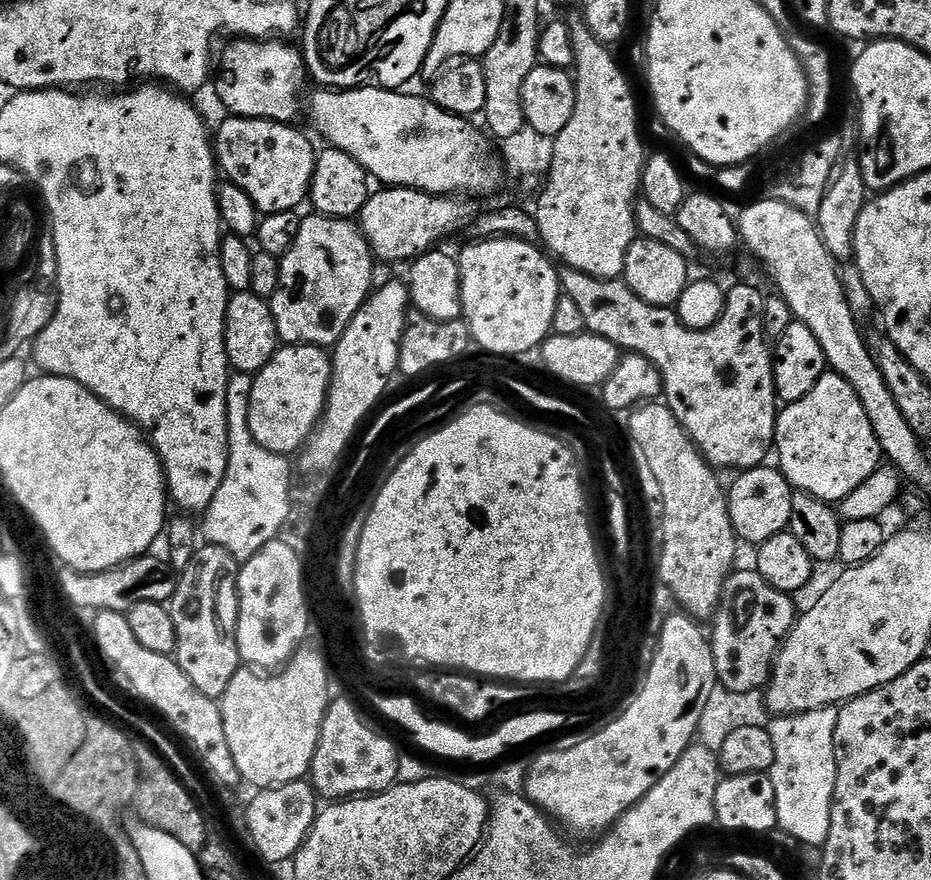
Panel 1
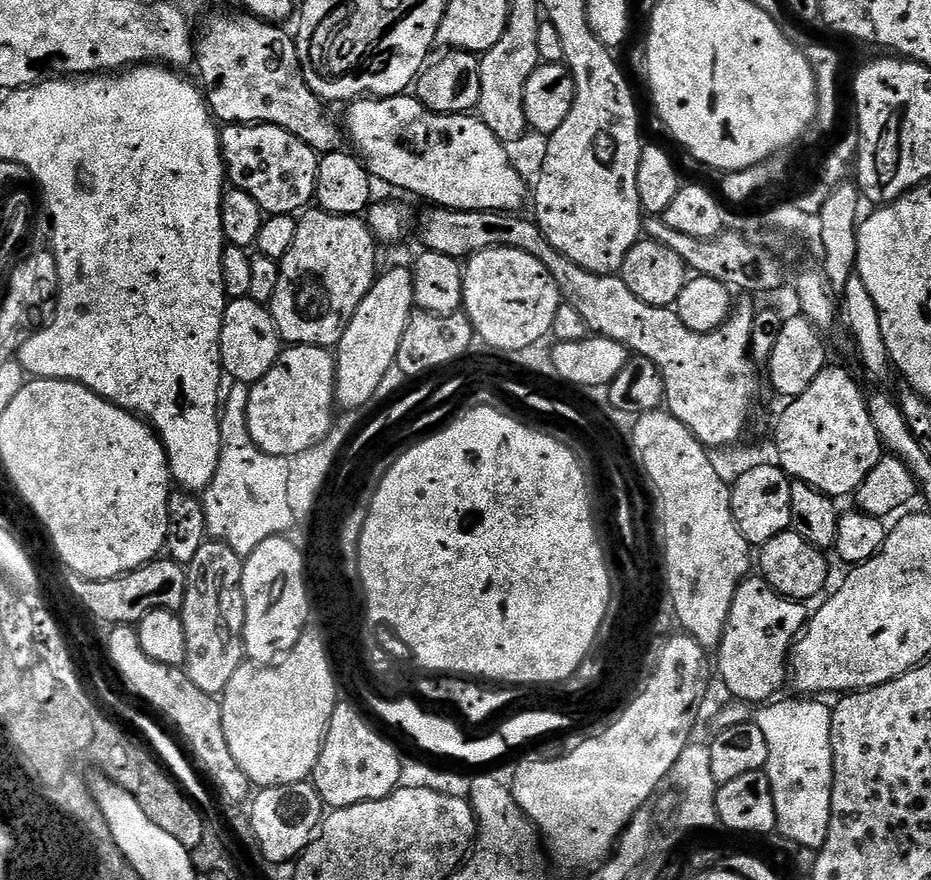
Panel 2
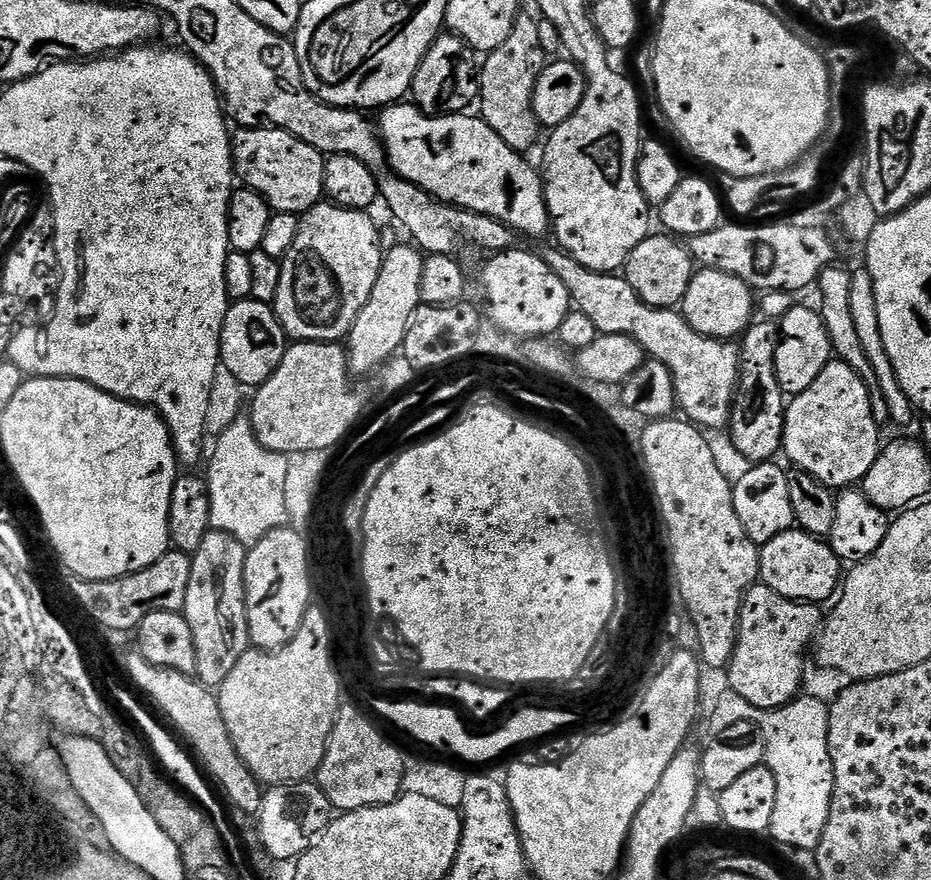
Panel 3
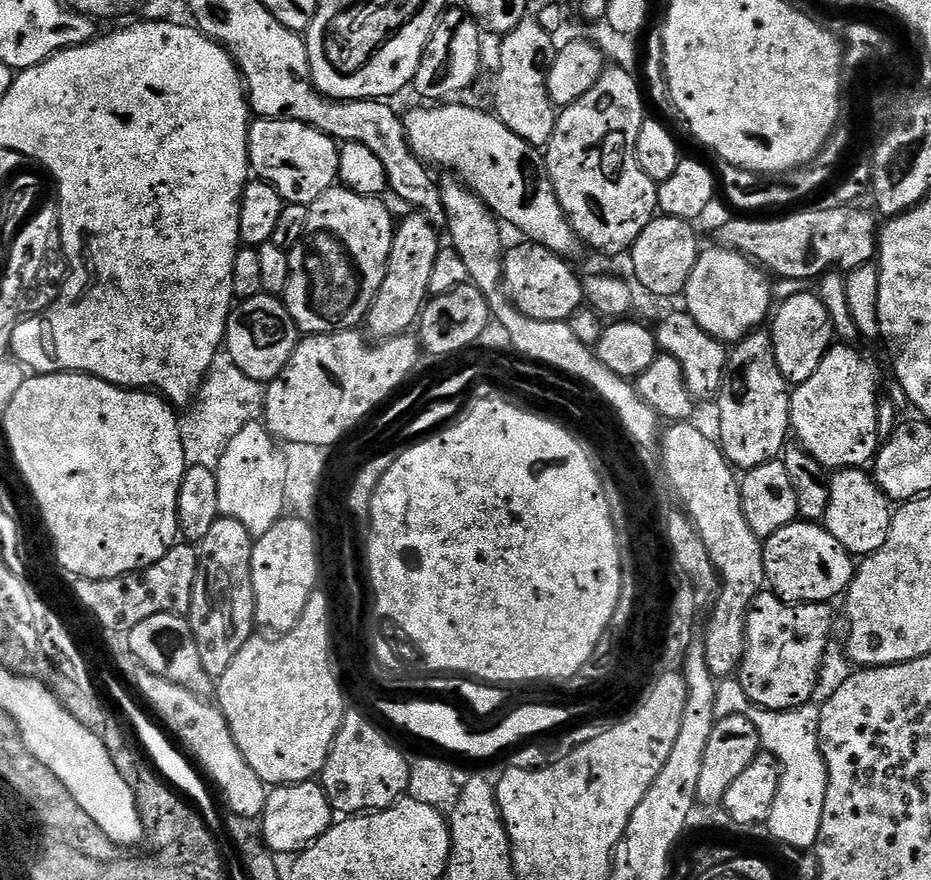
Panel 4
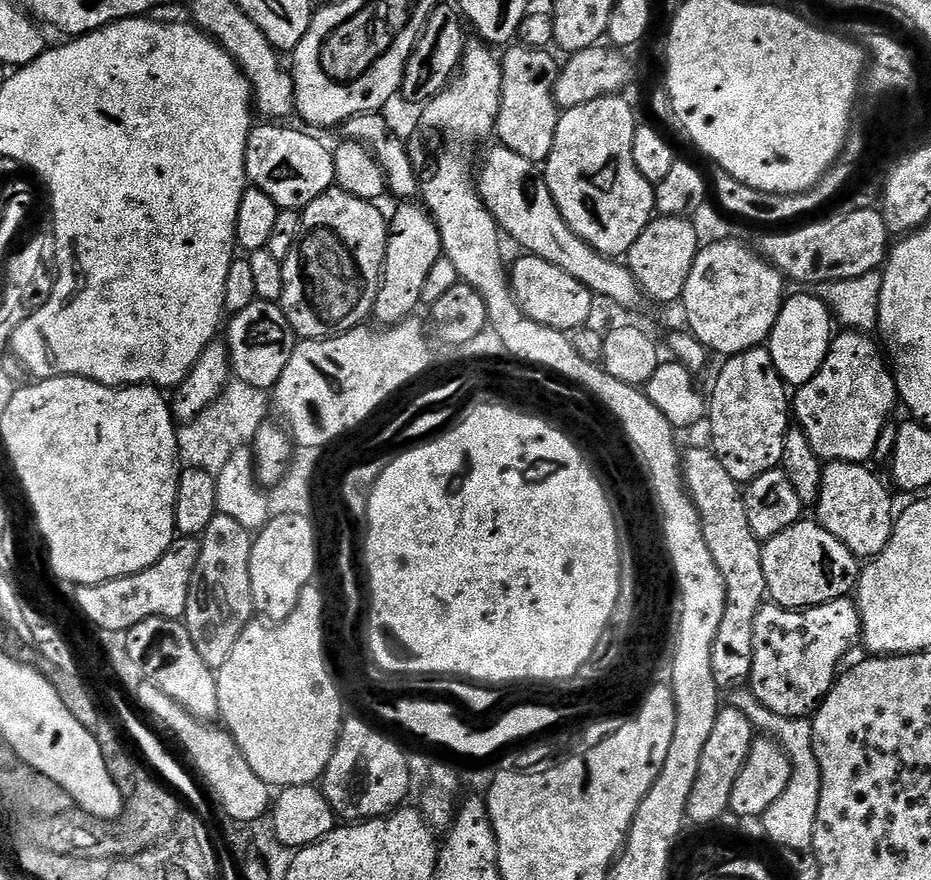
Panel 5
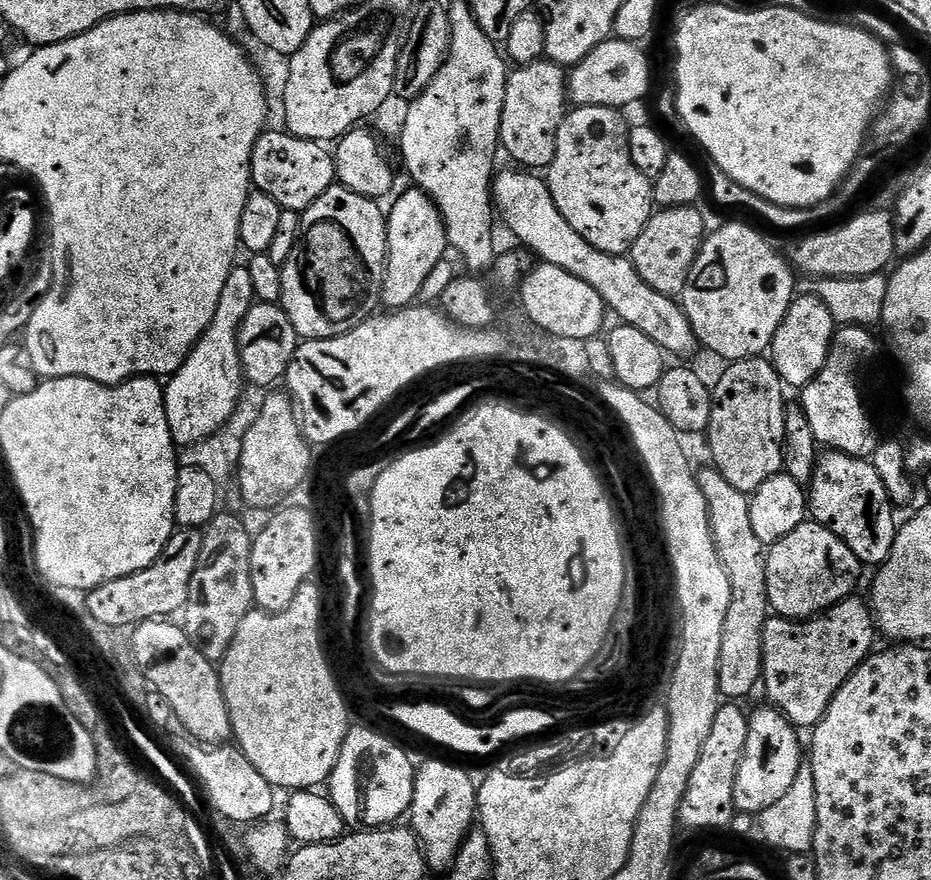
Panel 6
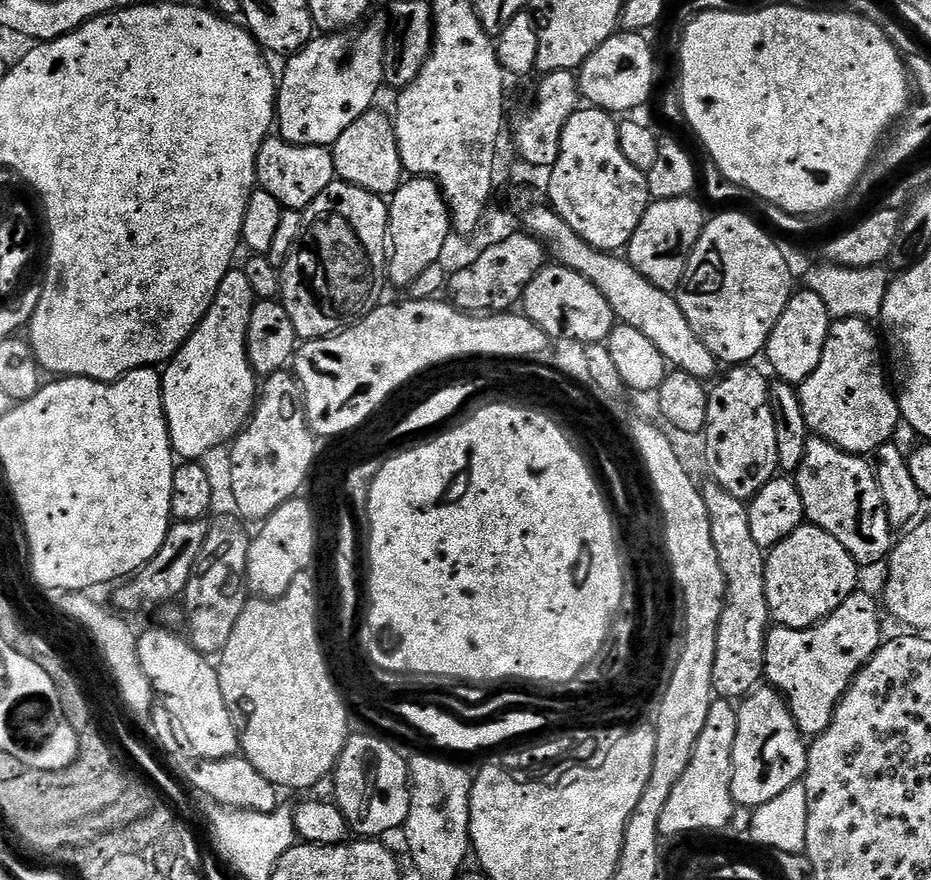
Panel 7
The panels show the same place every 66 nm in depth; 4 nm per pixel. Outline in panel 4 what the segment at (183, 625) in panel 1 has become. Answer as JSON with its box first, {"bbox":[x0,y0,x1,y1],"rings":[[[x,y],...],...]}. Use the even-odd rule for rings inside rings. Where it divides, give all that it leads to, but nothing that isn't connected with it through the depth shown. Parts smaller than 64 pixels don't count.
{"bbox":[186,516,257,678],"rings":[[[220,516],[196,548],[198,574],[194,574],[194,594],[186,619],[192,627],[194,642],[198,642],[202,667],[213,678],[226,674],[230,662],[234,662],[246,641],[252,639],[257,627],[252,585],[253,543],[254,537],[240,522]]]}

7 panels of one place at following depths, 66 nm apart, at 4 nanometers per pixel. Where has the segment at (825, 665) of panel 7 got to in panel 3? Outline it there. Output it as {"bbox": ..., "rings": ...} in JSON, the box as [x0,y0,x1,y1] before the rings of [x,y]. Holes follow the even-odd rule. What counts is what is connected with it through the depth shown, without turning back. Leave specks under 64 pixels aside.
{"bbox":[726,582,822,708],"rings":[[[757,582],[748,589],[742,602],[740,611],[740,625],[738,626],[738,638],[736,649],[732,655],[732,661],[728,663],[726,675],[728,675],[727,687],[738,698],[746,698],[750,706],[759,708],[781,708],[801,695],[804,684],[804,655],[809,655],[810,645],[818,635],[818,629],[822,624],[821,609],[815,604],[806,604],[802,600],[782,598],[778,590],[770,590],[763,582]]]}

